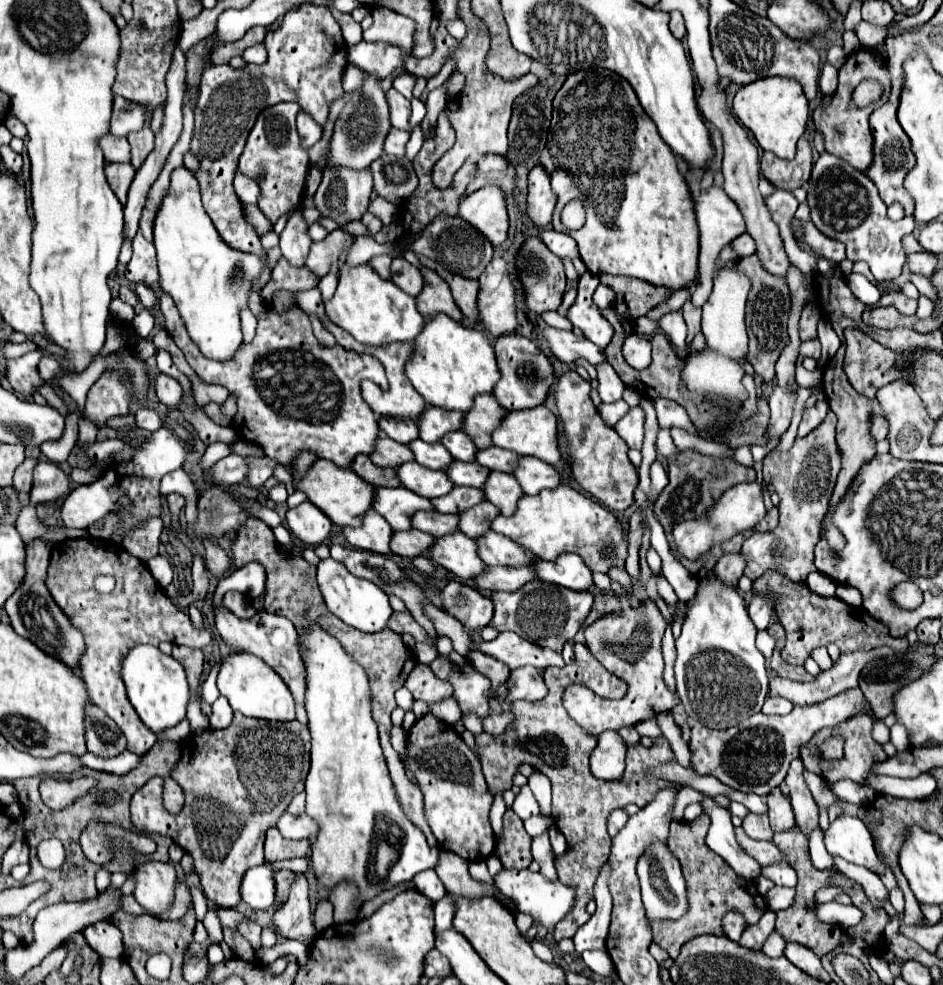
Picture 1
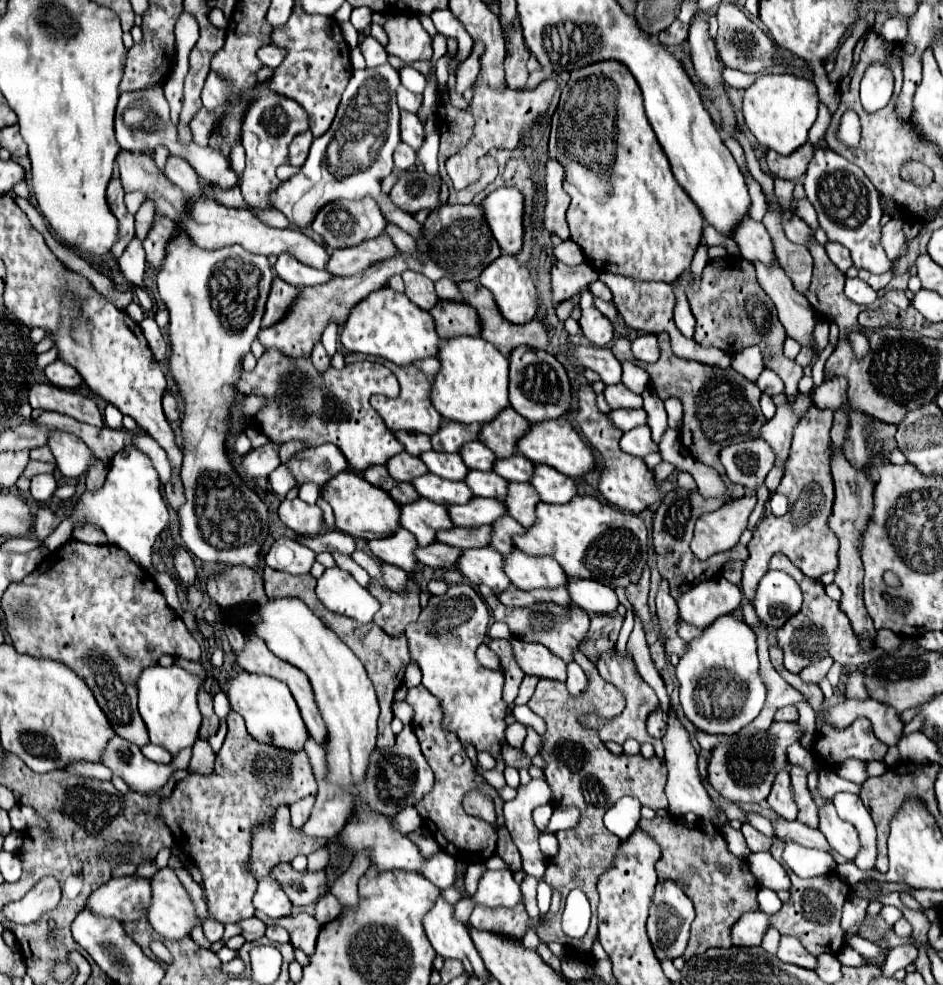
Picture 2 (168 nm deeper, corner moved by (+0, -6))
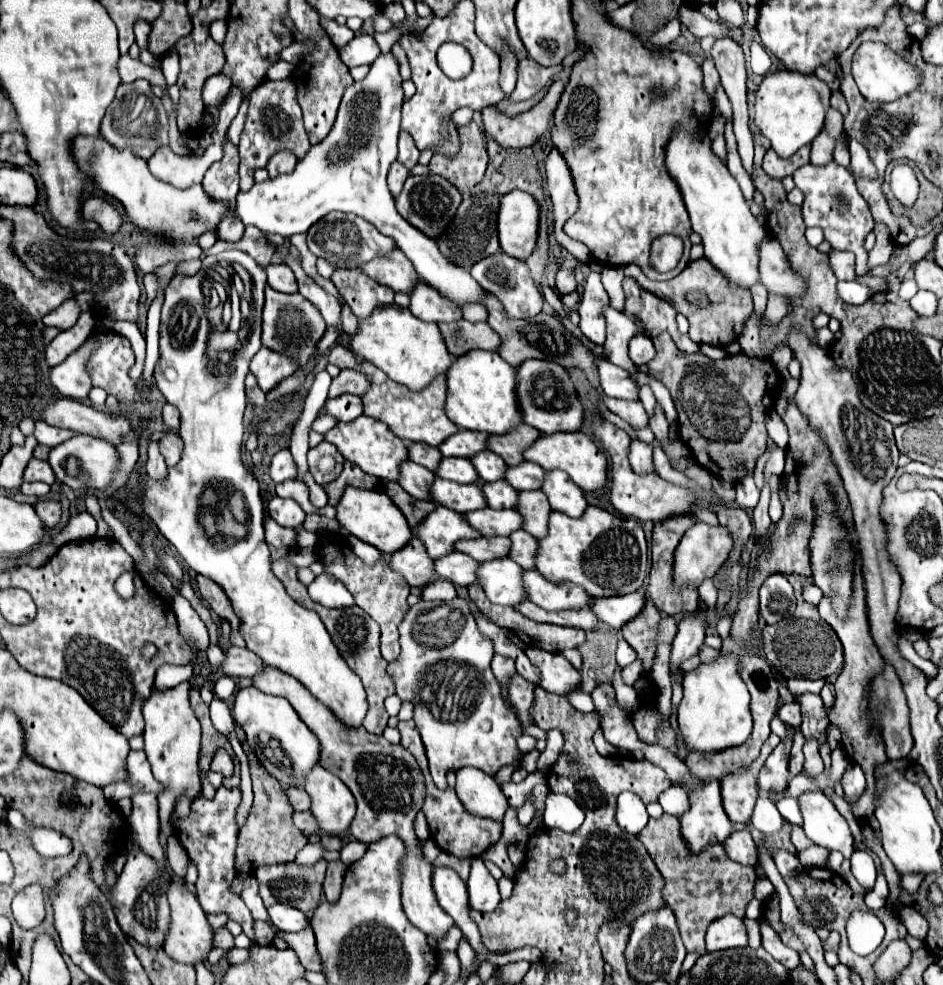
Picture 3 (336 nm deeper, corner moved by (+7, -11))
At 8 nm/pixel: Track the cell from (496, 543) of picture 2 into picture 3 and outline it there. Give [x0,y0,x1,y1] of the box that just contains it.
[508,530,538,568]

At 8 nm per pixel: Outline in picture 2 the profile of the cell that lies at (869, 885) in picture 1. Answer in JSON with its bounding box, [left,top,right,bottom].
[783,841,835,877]

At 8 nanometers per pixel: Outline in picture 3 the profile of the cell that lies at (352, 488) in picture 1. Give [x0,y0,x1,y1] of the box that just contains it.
[336,488,412,554]

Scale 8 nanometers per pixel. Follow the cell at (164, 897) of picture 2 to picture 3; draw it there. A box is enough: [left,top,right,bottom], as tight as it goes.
[164,882,212,964]

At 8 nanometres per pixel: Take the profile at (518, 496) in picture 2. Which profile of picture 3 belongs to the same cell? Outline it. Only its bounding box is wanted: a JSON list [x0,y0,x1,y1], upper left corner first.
[516,490,550,538]

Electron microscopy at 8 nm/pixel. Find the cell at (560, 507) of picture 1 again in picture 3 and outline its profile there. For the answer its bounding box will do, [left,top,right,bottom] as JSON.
[536,506,646,596]

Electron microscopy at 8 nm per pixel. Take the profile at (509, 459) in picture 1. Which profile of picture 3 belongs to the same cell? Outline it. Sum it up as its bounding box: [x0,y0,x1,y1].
[504,462,544,490]

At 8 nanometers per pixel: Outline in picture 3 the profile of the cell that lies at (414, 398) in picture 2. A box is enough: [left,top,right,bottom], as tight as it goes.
[328,344,458,446]

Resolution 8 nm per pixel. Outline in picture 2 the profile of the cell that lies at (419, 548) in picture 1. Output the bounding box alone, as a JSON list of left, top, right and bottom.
[415,543,463,569]

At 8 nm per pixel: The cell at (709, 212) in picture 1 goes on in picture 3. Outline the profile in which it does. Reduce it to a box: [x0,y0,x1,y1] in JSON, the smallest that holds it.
[760,236,804,294]

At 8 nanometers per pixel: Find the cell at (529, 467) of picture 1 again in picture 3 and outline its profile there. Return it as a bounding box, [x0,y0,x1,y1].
[542,470,588,518]

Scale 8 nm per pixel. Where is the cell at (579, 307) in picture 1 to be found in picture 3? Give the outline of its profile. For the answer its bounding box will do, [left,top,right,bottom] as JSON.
[578,272,608,344]

